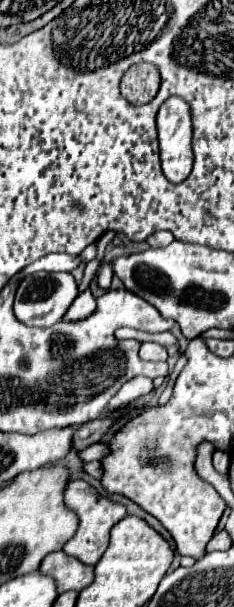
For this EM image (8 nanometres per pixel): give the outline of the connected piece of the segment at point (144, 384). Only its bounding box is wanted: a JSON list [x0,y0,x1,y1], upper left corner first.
[108,376,154,410]

